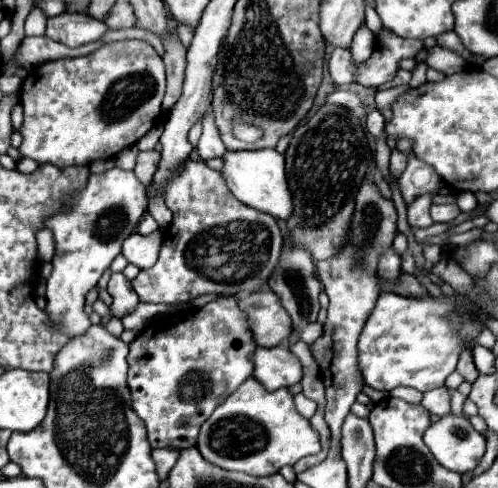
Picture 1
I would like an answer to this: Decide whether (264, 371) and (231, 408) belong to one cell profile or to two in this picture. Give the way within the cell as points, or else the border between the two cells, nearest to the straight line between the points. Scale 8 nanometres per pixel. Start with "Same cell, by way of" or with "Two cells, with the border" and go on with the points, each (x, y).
Two cells, with the border (252, 377), (259, 381), (260, 385), (263, 385), (264, 389), (267, 389), (269, 392), (274, 392), (282, 387), (288, 387)

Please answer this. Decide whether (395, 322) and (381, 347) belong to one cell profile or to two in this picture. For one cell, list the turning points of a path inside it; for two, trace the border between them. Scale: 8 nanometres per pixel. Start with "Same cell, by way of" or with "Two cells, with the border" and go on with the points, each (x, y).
Same cell, by way of (402, 339), (392, 342), (384, 342)

